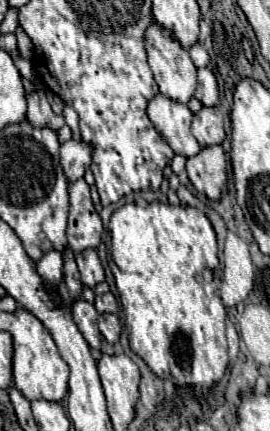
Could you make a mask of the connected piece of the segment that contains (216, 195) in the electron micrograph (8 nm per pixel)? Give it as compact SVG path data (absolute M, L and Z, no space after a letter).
M222 146L202 148L198 156L188 158L186 162L188 178L198 194L206 196L208 200L220 200L226 176L226 156Z

